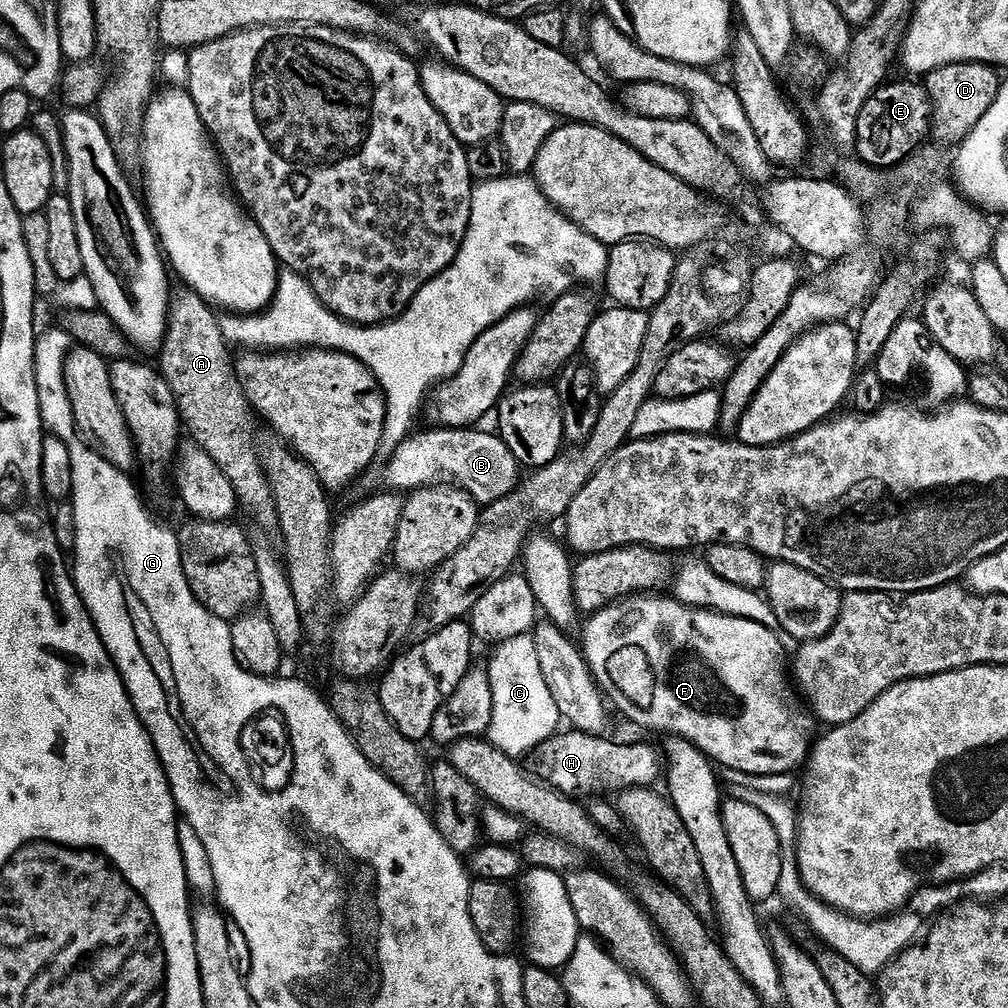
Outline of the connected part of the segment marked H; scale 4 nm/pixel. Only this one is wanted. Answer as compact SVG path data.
M567 730L568 732L561 731L559 734L552 737L551 740L547 740L544 744L541 744L534 753L534 759L536 759L536 769L534 769L535 775L539 777L543 783L548 787L556 789L557 792L563 792L565 796L572 798L577 794L575 792L596 792L592 794L600 794L604 787L609 784L610 787L616 788L615 790L623 790L626 788L652 788L655 785L655 780L662 776L662 752L659 747L655 748L652 744L611 744L608 738L601 738L598 736L588 736L584 732L577 732L575 730Z

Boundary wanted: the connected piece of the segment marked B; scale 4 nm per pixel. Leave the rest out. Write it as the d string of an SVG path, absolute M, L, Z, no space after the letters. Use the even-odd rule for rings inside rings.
M436 426L433 432L417 431L409 435L408 439L393 451L396 453L384 472L389 486L392 487L389 489L419 490L437 486L459 486L481 506L498 503L506 498L515 492L520 484L522 466L499 435L492 433L491 436L488 432L476 431L480 430L475 427Z

